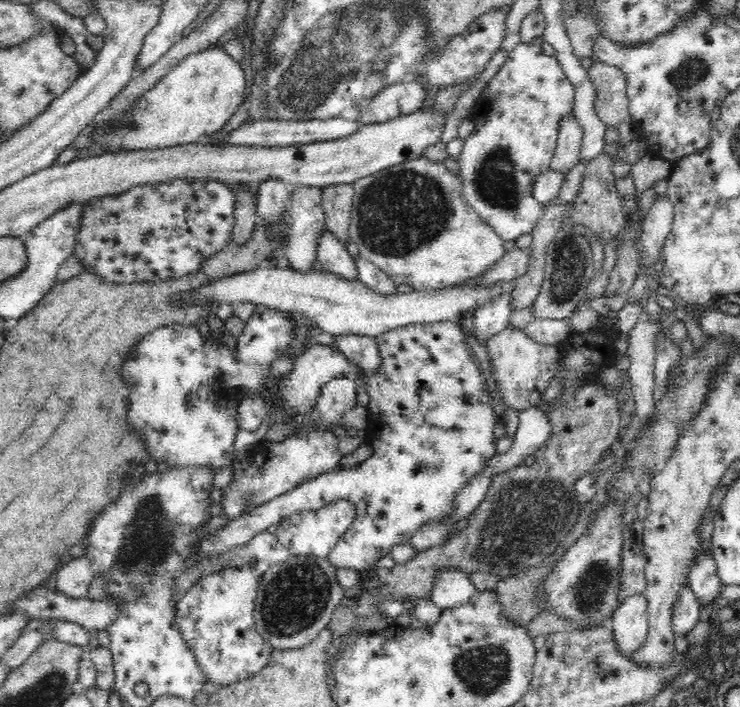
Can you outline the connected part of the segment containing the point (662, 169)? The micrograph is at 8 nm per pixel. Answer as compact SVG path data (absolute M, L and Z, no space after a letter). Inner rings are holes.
M646 153L637 160L631 168L635 189L642 194L659 179L669 178L672 162L664 157L658 157L656 153Z

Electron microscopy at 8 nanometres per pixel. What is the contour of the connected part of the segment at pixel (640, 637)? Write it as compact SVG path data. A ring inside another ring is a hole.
M645 593L625 598L612 618L613 640L618 645L618 651L630 658L646 642L648 636L648 599Z

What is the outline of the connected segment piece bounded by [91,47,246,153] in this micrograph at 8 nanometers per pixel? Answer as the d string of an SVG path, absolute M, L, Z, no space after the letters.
M206 48L186 55L125 111L117 112L104 128L93 131L91 140L106 153L203 142L209 134L224 128L238 106L245 102L245 76L240 63L223 48Z

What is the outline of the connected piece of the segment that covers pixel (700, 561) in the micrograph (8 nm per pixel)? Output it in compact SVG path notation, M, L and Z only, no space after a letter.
M702 548L698 555L695 564L690 566L688 585L693 590L701 606L706 606L716 596L719 596L722 581L717 573L716 560L711 553L711 548Z

